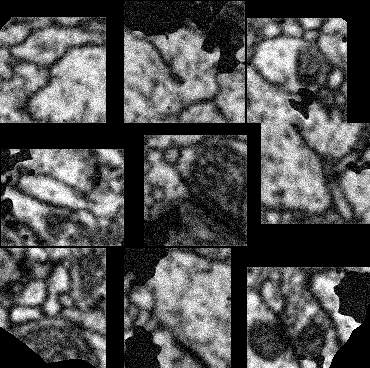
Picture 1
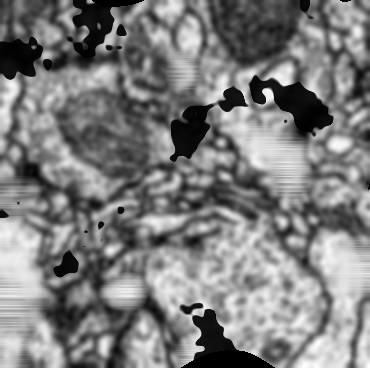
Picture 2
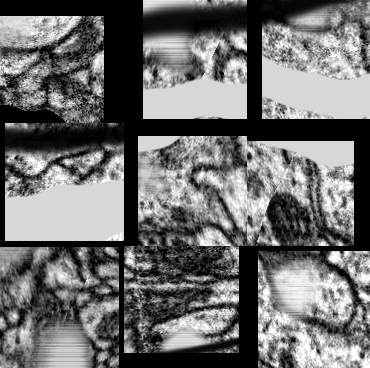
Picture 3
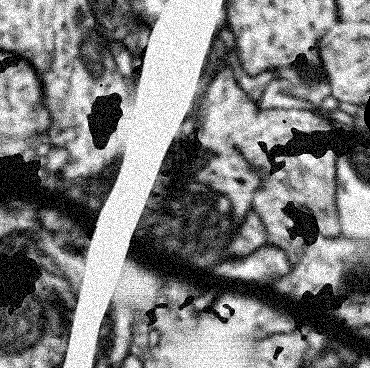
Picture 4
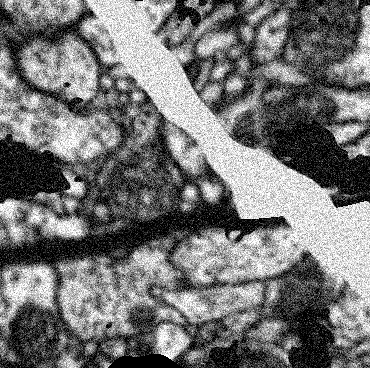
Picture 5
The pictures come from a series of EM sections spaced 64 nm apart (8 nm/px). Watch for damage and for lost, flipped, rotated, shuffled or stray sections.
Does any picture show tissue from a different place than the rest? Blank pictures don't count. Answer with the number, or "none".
2

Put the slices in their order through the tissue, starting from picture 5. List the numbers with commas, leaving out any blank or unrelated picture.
5, 3, 1, 4

